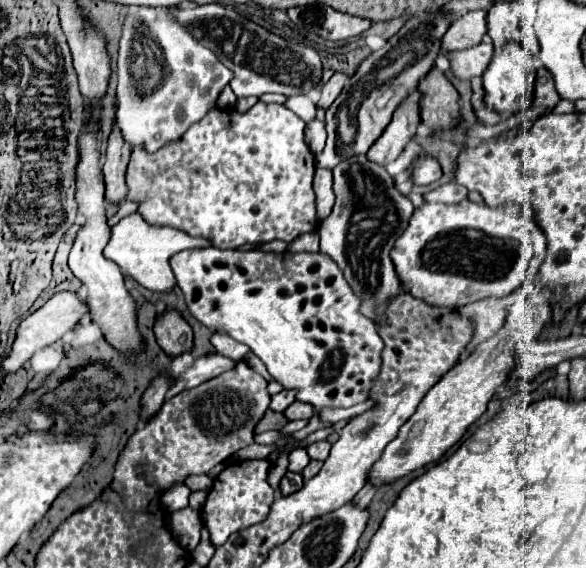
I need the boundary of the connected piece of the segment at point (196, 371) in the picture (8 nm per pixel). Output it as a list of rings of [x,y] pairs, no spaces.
[[[208,354],[208,356],[200,356],[194,360],[194,364],[184,372],[180,374],[178,378],[186,378],[188,384],[186,388],[194,388],[210,378],[216,378],[218,374],[226,372],[226,370],[232,370],[238,362],[228,358],[228,356],[222,356],[222,354]]]

